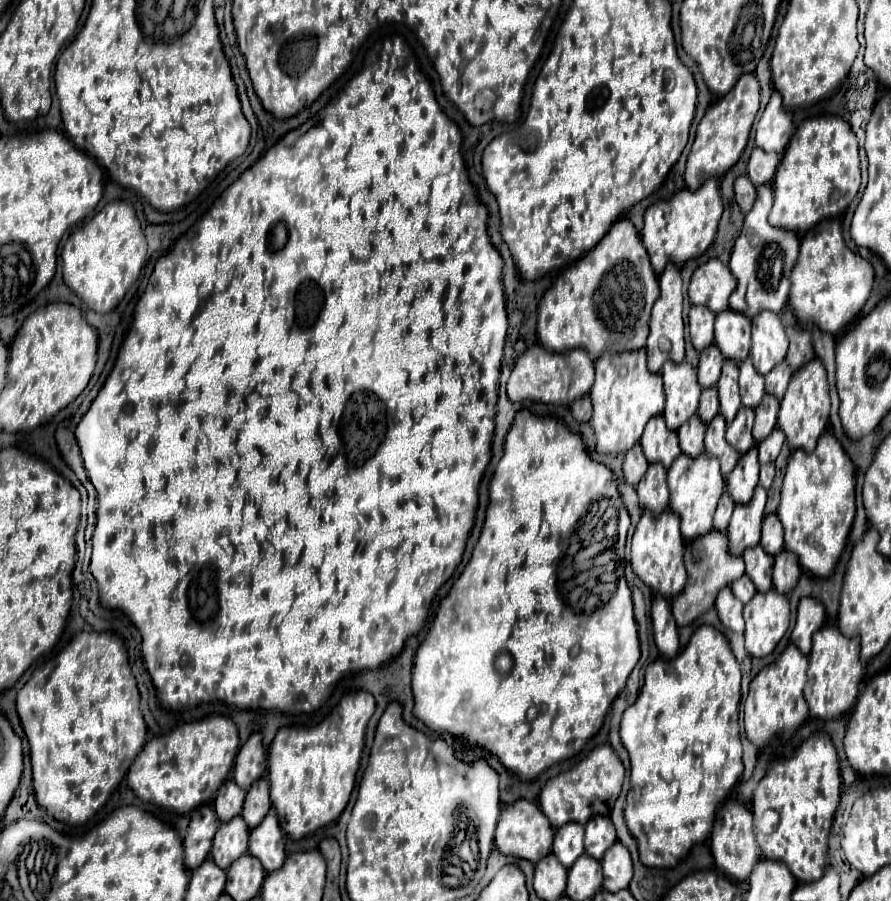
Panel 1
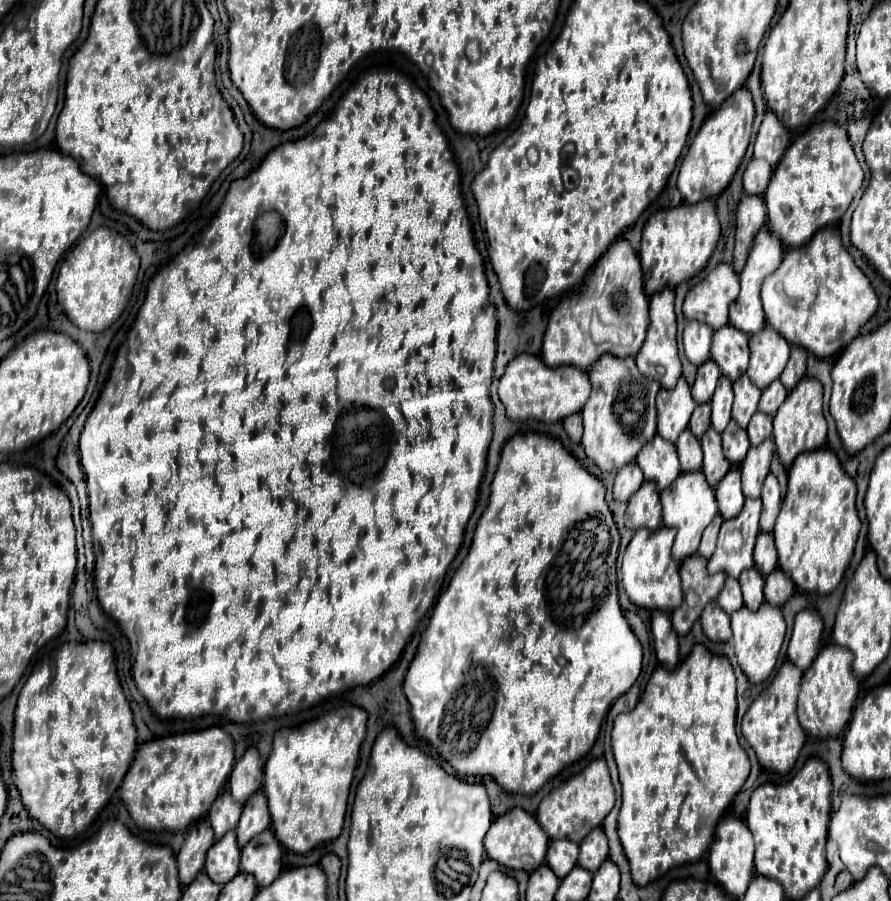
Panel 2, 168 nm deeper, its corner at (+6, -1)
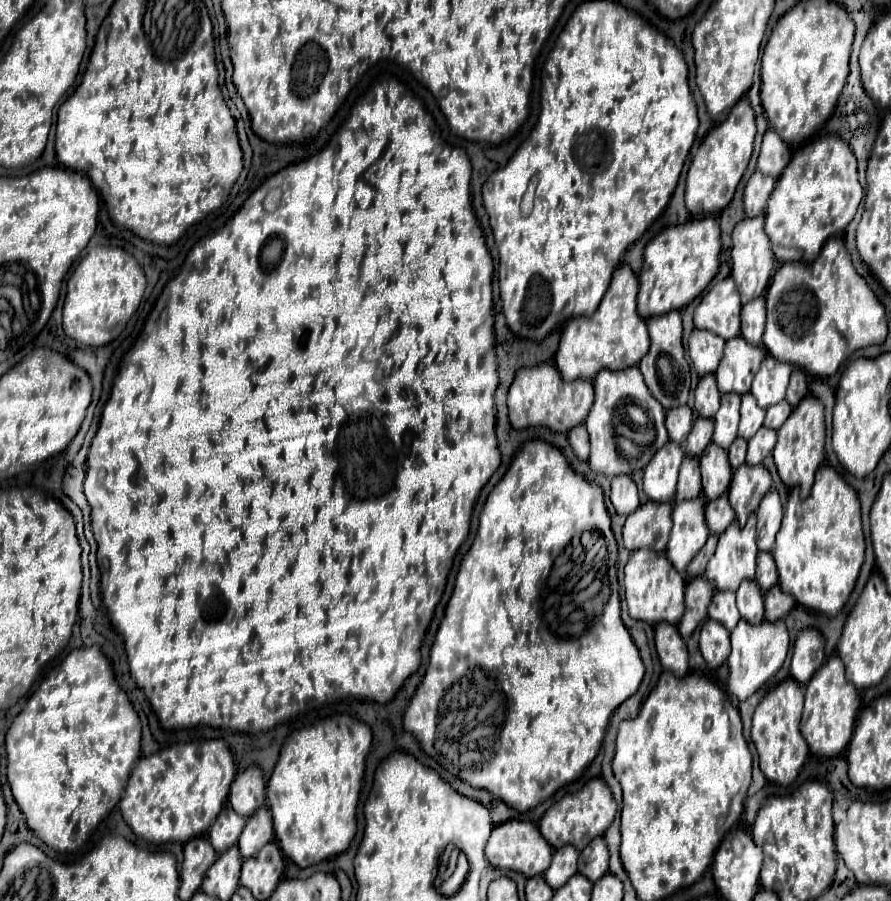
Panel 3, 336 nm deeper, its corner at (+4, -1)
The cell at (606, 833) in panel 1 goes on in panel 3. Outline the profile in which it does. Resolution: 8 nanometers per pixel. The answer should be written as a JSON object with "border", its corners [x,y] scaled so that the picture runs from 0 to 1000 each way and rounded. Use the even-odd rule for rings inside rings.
{"border":[[[678,930],[664,932],[653,946],[649,954],[649,968],[660,977],[669,979],[682,968],[682,941]]]}

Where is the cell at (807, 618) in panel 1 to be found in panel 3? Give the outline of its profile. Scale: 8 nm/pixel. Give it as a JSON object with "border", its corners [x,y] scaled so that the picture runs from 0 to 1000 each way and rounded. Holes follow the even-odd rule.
{"border":[[[900,699],[889,728],[889,752],[896,759],[907,759],[909,750],[925,737],[925,710],[916,699]]]}

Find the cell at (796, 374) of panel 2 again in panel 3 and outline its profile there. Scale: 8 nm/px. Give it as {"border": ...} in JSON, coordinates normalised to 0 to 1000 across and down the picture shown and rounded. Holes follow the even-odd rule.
{"border":[[[891,408],[889,417],[887,417],[887,428],[884,428],[884,435],[882,435],[882,446],[889,453],[893,453],[905,437],[907,437],[907,417],[898,408]]]}

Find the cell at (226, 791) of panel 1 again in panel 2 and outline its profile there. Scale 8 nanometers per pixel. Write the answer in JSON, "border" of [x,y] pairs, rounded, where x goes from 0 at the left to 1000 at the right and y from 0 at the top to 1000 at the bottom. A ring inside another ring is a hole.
{"border":[[[256,877],[249,879],[242,886],[242,892],[238,892],[238,901],[233,903],[242,930],[249,930],[256,921],[263,921],[269,910],[269,903],[272,903],[272,892],[260,888],[260,881]]]}

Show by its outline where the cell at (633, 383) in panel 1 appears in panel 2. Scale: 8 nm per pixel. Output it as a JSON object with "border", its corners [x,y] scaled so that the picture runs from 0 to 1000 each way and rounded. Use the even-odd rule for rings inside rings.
{"border":[[[687,393],[673,395],[669,404],[660,411],[664,437],[653,453],[655,462],[655,486],[653,495],[660,508],[678,524],[691,524],[705,513],[714,511],[721,493],[734,486],[736,482],[736,435],[741,426],[725,420],[714,408],[714,397],[703,395],[694,397]]]}

